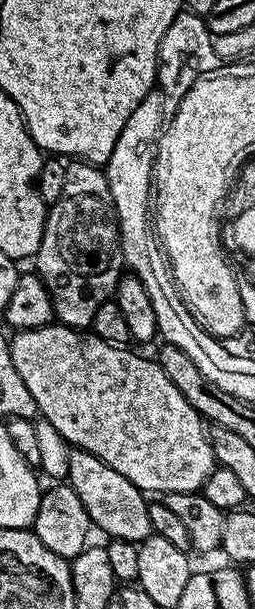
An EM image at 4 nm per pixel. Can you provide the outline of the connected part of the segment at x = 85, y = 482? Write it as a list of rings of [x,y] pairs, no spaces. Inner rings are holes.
[[[72,448],[68,455],[68,473],[66,480],[71,489],[77,491],[81,499],[81,507],[89,515],[92,526],[108,538],[117,541],[134,541],[141,543],[146,537],[152,536],[151,520],[147,510],[149,501],[144,490],[138,489],[132,481],[125,479],[121,471],[113,471],[109,463],[97,459],[84,449]]]

